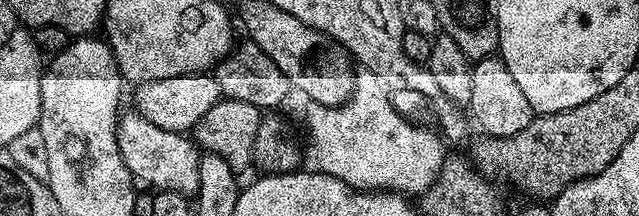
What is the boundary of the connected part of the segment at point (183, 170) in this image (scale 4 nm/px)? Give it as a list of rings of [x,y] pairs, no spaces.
[[[125,110],[116,125],[116,140],[126,169],[141,184],[149,183],[156,191],[177,191],[180,195],[194,197],[200,188],[198,165],[201,148],[187,134],[158,129],[158,125],[146,121],[139,111]]]

